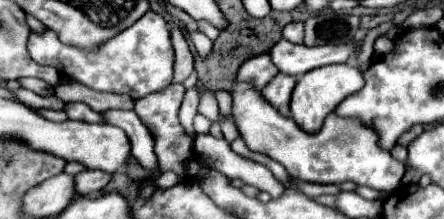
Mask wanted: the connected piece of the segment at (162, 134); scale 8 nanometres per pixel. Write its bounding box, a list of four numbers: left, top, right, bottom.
[134,84,192,176]

